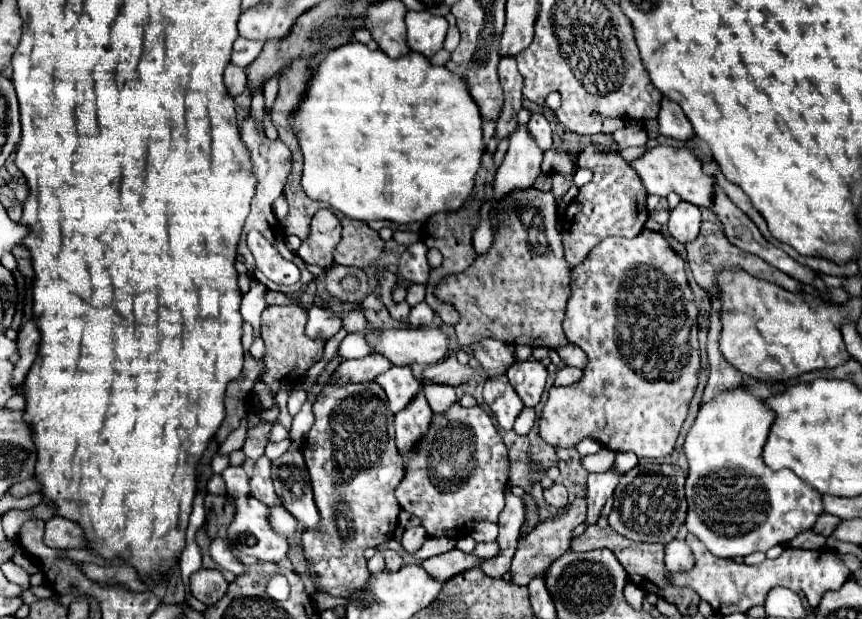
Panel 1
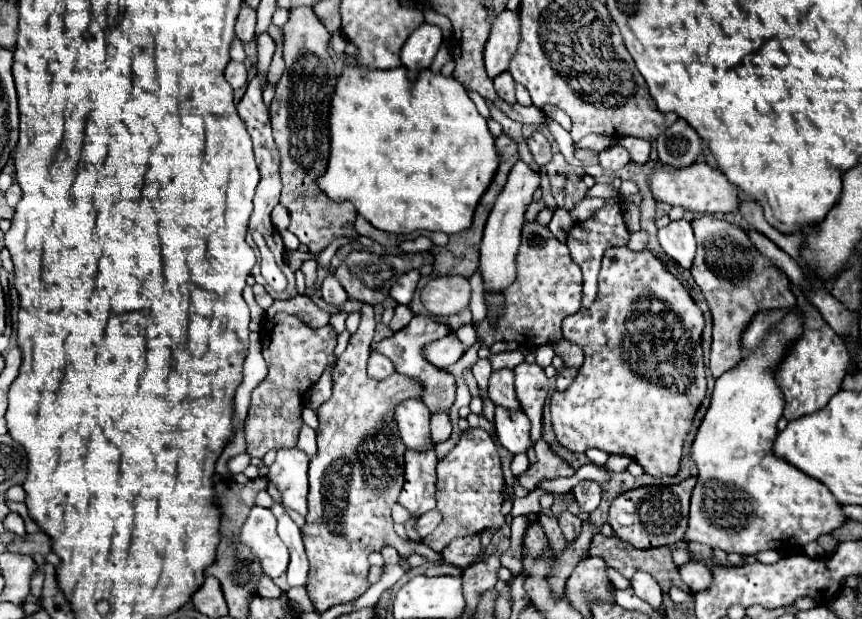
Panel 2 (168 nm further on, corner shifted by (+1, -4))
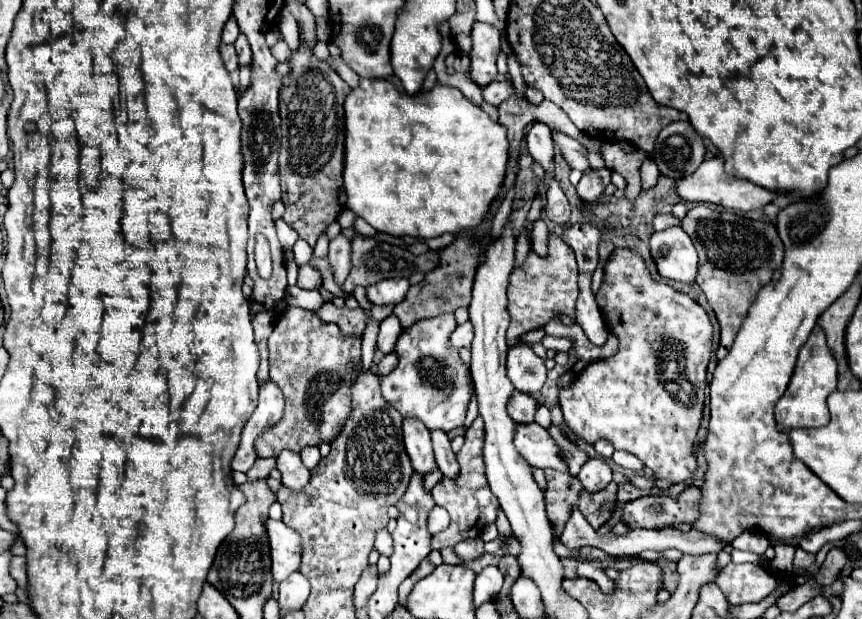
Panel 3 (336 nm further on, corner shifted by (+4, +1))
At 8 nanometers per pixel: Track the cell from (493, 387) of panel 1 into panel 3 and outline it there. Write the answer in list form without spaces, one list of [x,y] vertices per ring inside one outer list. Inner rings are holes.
[[[516,424],[514,446],[518,454],[534,468],[554,468],[568,472],[554,440],[548,436],[548,432],[542,426]]]

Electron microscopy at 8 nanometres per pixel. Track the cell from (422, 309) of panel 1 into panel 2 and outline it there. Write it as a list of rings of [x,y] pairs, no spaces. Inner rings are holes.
[[[417,315],[411,319],[411,323],[407,327],[403,327],[401,331],[393,333],[389,339],[383,339],[381,343],[377,343],[375,351],[387,355],[393,363],[397,373],[403,373],[415,381],[419,381],[423,385],[423,403],[427,405],[427,409],[431,413],[451,413],[451,407],[455,403],[455,377],[443,369],[437,369],[435,365],[431,365],[425,357],[423,357],[423,349],[427,347],[427,343],[433,343],[437,339],[443,339],[445,335],[449,335],[453,329],[445,319],[439,317],[427,317],[427,315]]]

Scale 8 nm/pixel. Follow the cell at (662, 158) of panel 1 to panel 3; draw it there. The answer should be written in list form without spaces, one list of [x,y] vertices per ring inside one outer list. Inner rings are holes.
[[[712,158],[712,160],[704,160],[694,174],[684,176],[676,182],[674,186],[676,194],[686,200],[686,202],[708,202],[708,204],[716,204],[716,206],[724,206],[730,210],[756,210],[766,206],[768,202],[772,202],[778,194],[764,190],[748,180],[740,180],[740,178],[732,178],[724,172],[724,160],[722,158]]]

